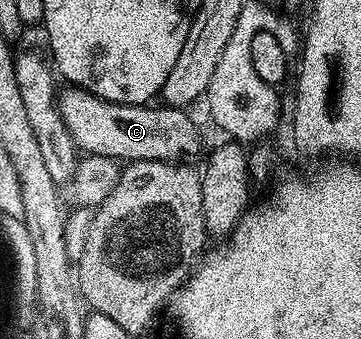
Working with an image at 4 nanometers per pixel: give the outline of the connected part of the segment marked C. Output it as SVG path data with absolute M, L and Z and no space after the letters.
M67 86L58 93L57 99L59 101L59 113L65 122L65 126L69 130L69 134L73 138L76 149L82 150L84 153L93 155L107 155L120 162L130 162L133 160L169 160L172 162L182 161L184 158L191 158L187 156L195 156L199 152L199 128L186 115L188 114L182 108L173 108L170 106L158 106L159 108L151 108L155 106L148 106L147 104L114 104L108 100L102 100L99 96L94 96L91 92L86 92L83 88L76 88L74 86Z

